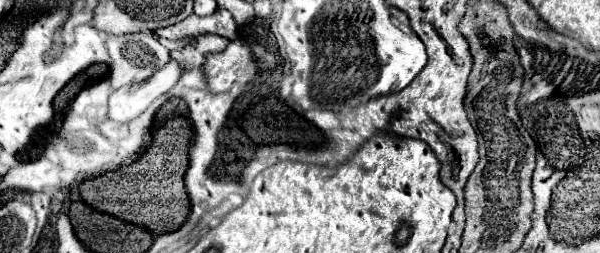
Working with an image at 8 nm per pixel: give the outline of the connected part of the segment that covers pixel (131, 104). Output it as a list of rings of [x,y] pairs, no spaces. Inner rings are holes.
[[[171,57],[169,63],[163,65],[157,73],[153,73],[151,79],[147,79],[143,83],[133,83],[133,85],[117,89],[109,97],[109,119],[117,121],[117,123],[133,121],[145,109],[145,113],[149,113],[147,115],[152,115],[153,117],[154,112],[162,106],[163,102],[167,101],[165,93],[173,88],[177,81],[181,79],[181,75],[184,74],[185,65]],[[155,99],[159,99],[156,106],[153,105]]]

